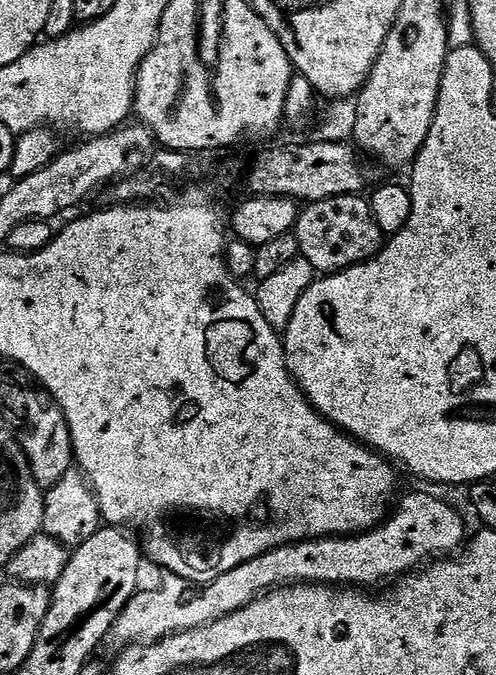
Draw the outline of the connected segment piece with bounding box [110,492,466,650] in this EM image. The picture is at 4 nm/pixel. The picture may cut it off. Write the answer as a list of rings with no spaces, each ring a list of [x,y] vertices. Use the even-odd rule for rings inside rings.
[[[412,492],[400,500],[401,512],[393,511],[383,524],[373,528],[371,532],[349,534],[346,536],[325,536],[319,540],[302,540],[299,544],[284,544],[280,548],[270,550],[234,570],[219,576],[209,584],[195,584],[181,576],[165,575],[160,588],[152,588],[149,592],[137,591],[132,600],[124,607],[124,612],[116,620],[110,633],[111,643],[123,650],[129,645],[157,644],[176,632],[189,632],[220,620],[223,616],[242,610],[259,596],[274,588],[289,584],[326,584],[329,586],[359,586],[364,590],[372,590],[375,584],[387,585],[395,582],[409,572],[417,571],[429,562],[443,560],[459,553],[465,547],[464,520],[444,500],[431,496],[428,492]]]

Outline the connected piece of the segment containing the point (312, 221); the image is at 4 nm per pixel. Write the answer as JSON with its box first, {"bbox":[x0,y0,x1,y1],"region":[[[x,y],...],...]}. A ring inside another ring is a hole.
{"bbox":[294,195,386,274],"region":[[[363,195],[326,198],[307,205],[296,219],[294,233],[300,256],[314,266],[317,274],[341,272],[355,264],[365,264],[386,243],[384,231],[374,222],[372,205]]]}

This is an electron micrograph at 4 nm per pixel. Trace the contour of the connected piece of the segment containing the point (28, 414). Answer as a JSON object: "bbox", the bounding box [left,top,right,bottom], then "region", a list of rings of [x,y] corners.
{"bbox":[4,380,73,490],"region":[[[28,380],[14,381],[4,392],[4,404],[16,419],[15,427],[24,431],[22,447],[28,456],[34,478],[41,488],[50,490],[66,473],[73,471],[72,431],[64,416],[64,409],[57,404],[51,392],[40,386],[32,388],[33,381]]]}

